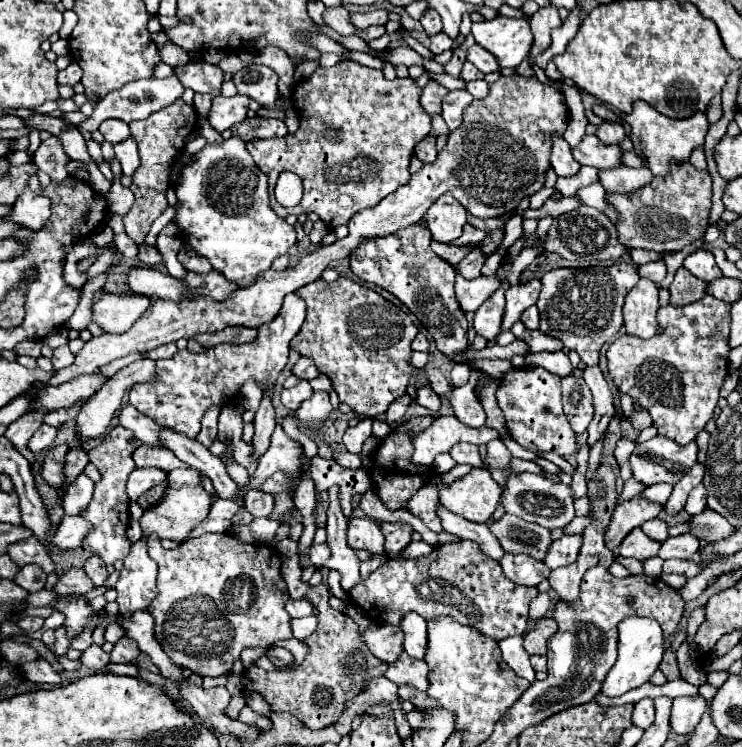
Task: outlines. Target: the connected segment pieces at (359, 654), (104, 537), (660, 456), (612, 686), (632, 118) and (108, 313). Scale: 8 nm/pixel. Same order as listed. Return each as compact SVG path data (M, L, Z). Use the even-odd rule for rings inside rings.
M282 553L282 575L288 585L290 597L306 597L318 609L318 627L312 637L304 639L310 651L302 665L298 665L296 669L258 669L258 673L250 673L248 669L244 673L244 689L262 693L274 711L288 711L296 715L308 729L316 731L334 725L340 719L346 701L360 695L362 687L366 687L370 679L384 675L388 665L384 665L368 651L366 643L360 639L358 625L348 615L334 611L328 605L330 591L326 585L312 587L302 581L302 569L296 553ZM250 675L262 677L258 677L260 681L256 681L254 677L254 683L250 683Z
M114 427L110 433L106 433L102 437L102 441L94 449L90 449L90 463L96 465L102 479L96 483L92 503L82 513L82 517L88 519L94 525L94 529L86 535L84 543L96 555L100 555L104 559L104 563L124 561L128 557L128 551L132 549L132 541L128 541L128 537L126 537L126 527L128 527L128 521L130 521L130 513L128 513L130 499L128 499L128 493L126 493L126 479L134 471L132 453L140 445L142 445L140 439L136 439L132 435L132 431L128 431L124 427Z
M658 435L646 443L638 443L632 451L632 477L642 485L676 485L696 463L696 453L696 443L678 447L672 439L664 439Z
M644 617L624 619L618 627L618 661L604 677L602 693L608 697L620 697L630 689L644 685L658 669L662 653L664 653L664 637L660 625L654 619L644 619Z
M638 101L636 107L632 109L632 113L624 115L624 121L632 127L632 143L636 149L636 141L638 141L638 151L640 155L644 155L648 159L648 169L654 175L668 175L668 171L672 171L674 163L686 163L690 161L690 153L696 147L704 145L704 137L710 129L710 123L706 119L706 113L696 113L688 119L670 119L666 115L660 115L654 107L648 107L648 103Z
M104 293L94 303L94 323L106 333L124 333L152 305L146 295L114 295Z

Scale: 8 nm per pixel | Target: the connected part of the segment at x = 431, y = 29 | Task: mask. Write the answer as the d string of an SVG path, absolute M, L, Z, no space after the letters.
M428 9L428 11L422 15L420 23L422 23L422 27L426 29L426 33L428 33L428 35L436 35L436 33L440 33L440 31L442 31L440 15L438 15L434 9Z

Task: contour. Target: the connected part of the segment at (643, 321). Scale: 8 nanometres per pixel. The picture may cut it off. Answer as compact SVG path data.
M640 279L626 295L624 303L626 333L642 339L654 337L658 329L656 311L658 311L658 287L648 279Z

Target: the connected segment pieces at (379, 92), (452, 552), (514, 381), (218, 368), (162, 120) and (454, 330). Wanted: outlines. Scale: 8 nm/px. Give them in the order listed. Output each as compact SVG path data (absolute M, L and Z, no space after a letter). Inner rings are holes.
M350 59L340 61L330 69L318 67L310 75L310 79L296 83L292 101L294 109L300 115L300 129L294 135L286 135L282 139L260 139L246 143L260 171L268 175L270 205L274 213L280 217L288 217L288 213L318 213L328 227L338 227L346 225L360 209L374 207L386 195L406 184L411 178L408 171L410 151L414 151L416 143L420 143L430 133L430 117L420 107L420 93L422 89L410 77L386 79L382 71L370 69ZM282 171L296 173L304 183L304 197L298 207L286 209L274 199L272 191L276 175L280 175Z
M474 541L446 543L418 559L388 559L350 591L352 601L376 623L400 625L400 619L414 611L426 621L452 617L496 641L526 631L528 607L536 595L536 587L522 587L506 579L500 563L486 557Z
M522 367L510 371L496 391L498 403L506 415L506 427L516 443L528 451L556 453L560 457L576 455L576 433L572 431L568 417L562 411L560 401L560 377L544 371L542 367Z
M288 293L276 319L262 325L254 341L242 345L216 345L202 353L190 353L184 349L170 359L160 359L156 361L156 381L132 387L128 399L140 413L148 415L162 427L196 437L204 413L210 407L222 409L226 403L234 403L248 379L256 379L262 393L272 393L280 371L288 363L290 341L300 331L304 317L304 301L296 297L296 293Z
M178 99L176 103L172 103L172 105L156 111L156 115L150 115L144 121L130 123L132 139L138 143L140 167L132 175L132 185L130 185L136 201L134 201L132 209L128 211L128 215L124 215L122 219L124 219L126 233L128 233L128 237L134 243L142 243L144 241L144 237L150 231L150 225L168 207L166 191L170 187L168 177L170 177L172 161L182 151L182 147L186 143L186 137L190 137L192 133L196 133L196 127L198 127L198 115L196 115L196 111L190 105L186 105L182 99Z
M408 227L384 239L368 239L358 245L350 257L350 269L356 277L376 283L396 295L434 337L436 347L454 359L460 351L468 351L468 323L454 297L454 269L430 249L430 231L422 227Z

